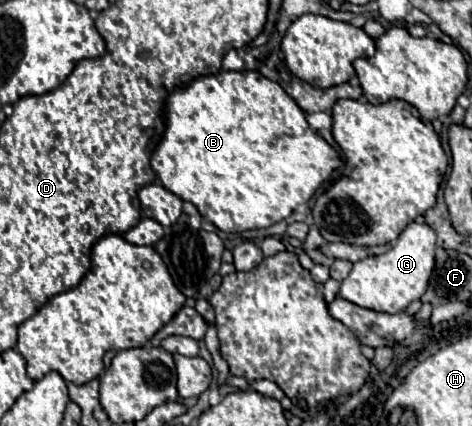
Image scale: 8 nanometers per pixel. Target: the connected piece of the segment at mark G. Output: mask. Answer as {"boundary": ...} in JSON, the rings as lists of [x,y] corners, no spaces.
{"boundary":[[[411,222],[401,232],[397,244],[389,252],[355,262],[349,276],[341,282],[339,294],[343,294],[345,300],[361,308],[397,314],[403,312],[411,302],[421,300],[421,296],[427,290],[433,266],[435,266],[435,232],[425,222]]]}

